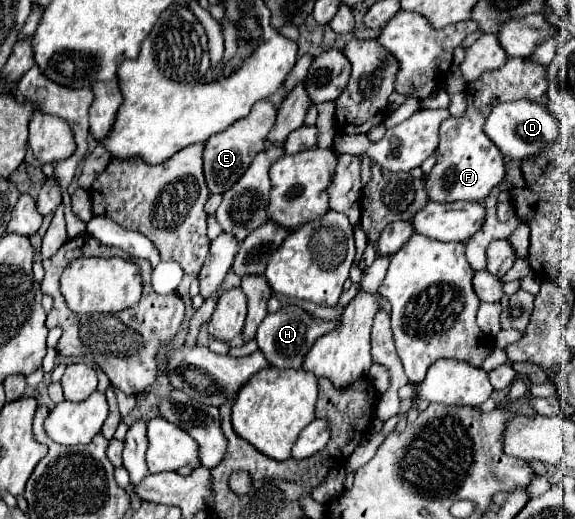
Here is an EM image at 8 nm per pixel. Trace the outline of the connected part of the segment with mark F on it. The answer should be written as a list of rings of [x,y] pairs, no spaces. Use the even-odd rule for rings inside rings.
[[[509,57],[499,71],[487,71],[479,79],[467,83],[467,111],[461,119],[445,119],[439,129],[437,163],[425,177],[425,189],[431,201],[483,201],[489,191],[505,177],[503,153],[485,135],[485,119],[495,103],[527,99],[537,101],[547,93],[547,69],[529,57]]]

